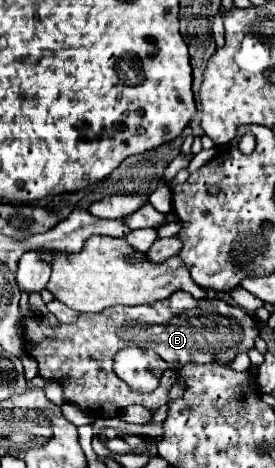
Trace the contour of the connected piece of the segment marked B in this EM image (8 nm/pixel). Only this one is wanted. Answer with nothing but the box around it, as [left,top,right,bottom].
[22,291,258,417]

